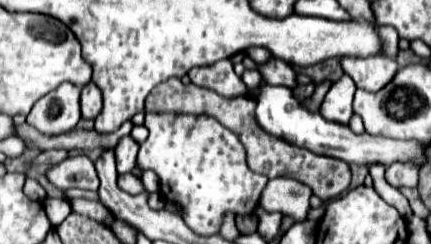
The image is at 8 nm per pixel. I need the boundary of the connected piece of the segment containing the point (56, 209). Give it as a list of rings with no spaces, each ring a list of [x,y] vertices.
[[[48,197],[44,201],[44,209],[46,209],[46,215],[48,215],[52,227],[58,227],[72,213],[70,203],[66,199],[56,199],[56,197]]]

